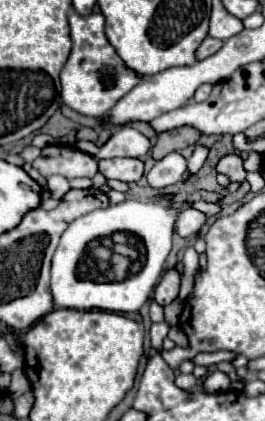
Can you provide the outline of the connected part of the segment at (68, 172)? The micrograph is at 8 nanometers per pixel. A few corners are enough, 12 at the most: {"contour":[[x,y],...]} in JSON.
{"contour":[[45,146],[33,162],[43,176],[93,178],[97,158],[69,146]]}

